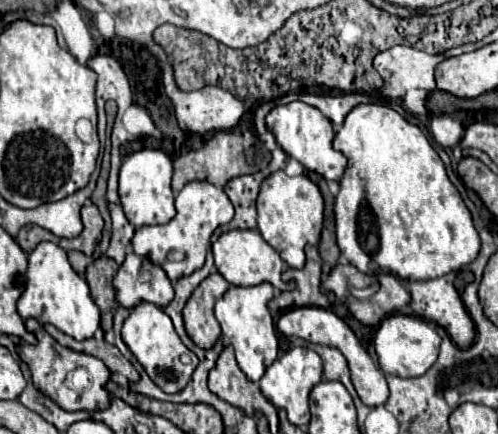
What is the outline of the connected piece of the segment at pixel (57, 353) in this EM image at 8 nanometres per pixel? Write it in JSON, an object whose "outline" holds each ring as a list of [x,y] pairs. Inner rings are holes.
{"outline":[[[34,318],[26,320],[26,330],[32,332],[38,342],[36,342],[36,344],[24,344],[18,354],[20,354],[20,358],[28,364],[30,372],[32,372],[34,386],[36,386],[42,394],[46,394],[48,398],[52,398],[52,400],[54,400],[60,408],[64,408],[64,410],[90,410],[90,412],[92,412],[92,410],[106,410],[106,408],[110,406],[110,394],[108,394],[108,390],[104,388],[104,384],[106,384],[108,378],[110,378],[110,370],[104,366],[102,360],[98,360],[98,358],[94,358],[94,356],[88,356],[88,354],[76,354],[74,350],[68,350],[68,348],[60,346],[60,344],[42,328],[42,324],[36,322]],[[78,366],[84,366],[84,368],[90,372],[90,378],[92,378],[90,390],[86,390],[86,392],[82,392],[82,394],[76,394],[76,392],[68,390],[66,384],[64,384],[66,374],[68,374],[70,370],[78,368]]]}

